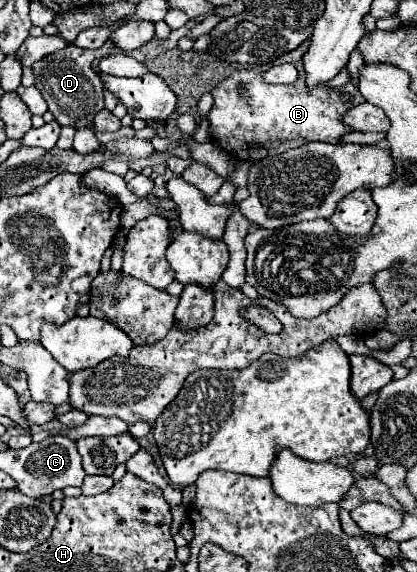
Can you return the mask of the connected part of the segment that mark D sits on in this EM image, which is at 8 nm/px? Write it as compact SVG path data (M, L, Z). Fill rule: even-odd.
M69 43L61 51L45 55L43 59L33 63L31 69L35 75L35 87L43 93L49 111L55 115L59 125L87 127L89 123L93 123L93 117L103 109L103 85L91 69L91 61L95 61L93 51L79 49Z

